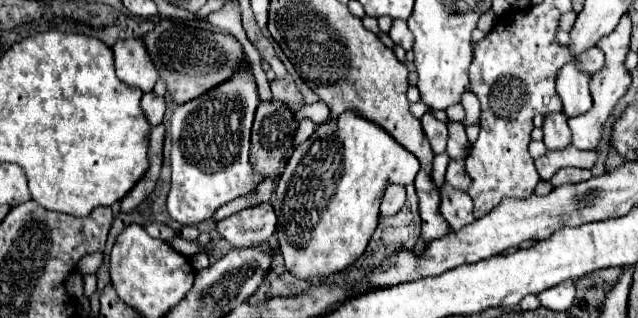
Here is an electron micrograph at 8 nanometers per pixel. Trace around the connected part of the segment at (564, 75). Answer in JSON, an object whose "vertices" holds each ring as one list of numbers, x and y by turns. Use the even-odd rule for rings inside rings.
{"vertices":[[575,60,569,62,565,68,561,68,557,76,557,92,563,100,563,112,571,116,581,116,589,112,593,106,591,94,589,94,589,76,577,72]]}

